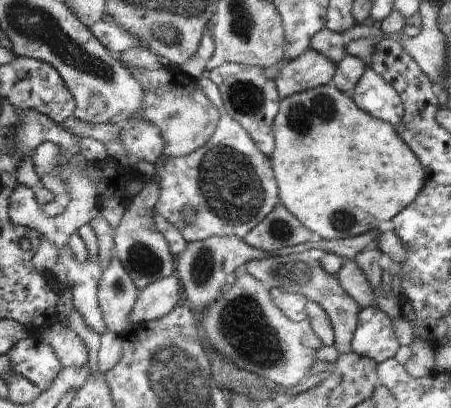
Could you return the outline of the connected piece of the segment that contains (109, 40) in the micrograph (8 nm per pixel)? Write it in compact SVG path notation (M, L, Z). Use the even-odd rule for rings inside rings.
M104 19L91 25L90 30L106 45L108 51L115 56L123 51L142 46L148 48L136 36L122 29L117 23L109 22Z

